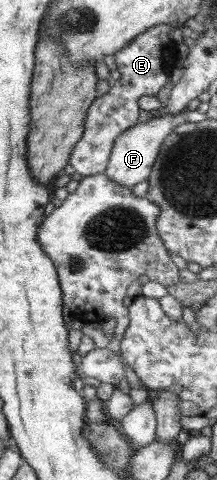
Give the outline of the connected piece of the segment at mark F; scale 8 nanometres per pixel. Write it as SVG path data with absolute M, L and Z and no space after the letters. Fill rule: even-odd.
M186 110L178 113L178 115L162 112L156 114L151 119L147 117L146 120L146 117L144 117L142 121L134 124L134 127L127 129L118 136L113 147L112 156L110 157L108 170L106 170L105 174L114 183L118 183L122 187L128 187L128 189L132 189L143 181L149 181L154 166L156 166L156 161L160 158L161 149L165 145L165 141L173 135L177 127L181 127L187 121L188 115L186 115Z

